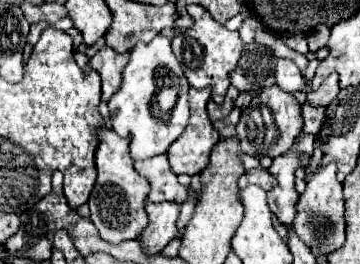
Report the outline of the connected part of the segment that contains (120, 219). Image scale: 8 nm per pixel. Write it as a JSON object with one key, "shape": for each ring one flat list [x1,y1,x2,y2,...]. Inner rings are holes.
{"shape":[[100,127,96,131,98,137,98,149,96,149,96,169,98,169,98,179,90,195,90,219,98,227,100,235,104,241,110,243,120,243,126,239,136,239,140,237,142,229,148,223,144,203,146,195,150,191,148,181,134,169,132,157,128,153,128,139,116,135,108,127]]}

